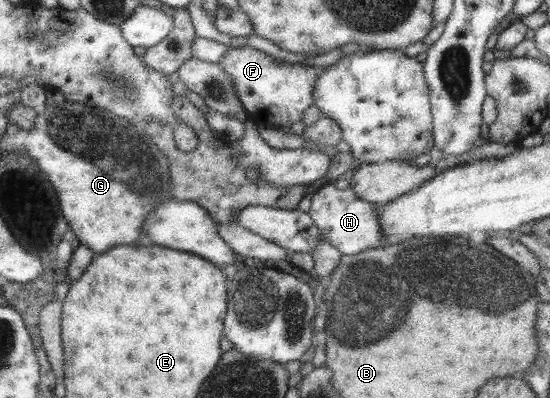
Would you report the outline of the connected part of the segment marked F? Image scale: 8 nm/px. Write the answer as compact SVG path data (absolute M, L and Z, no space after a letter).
M228 46L217 65L231 77L237 99L247 112L246 121L260 127L283 127L301 120L304 111L314 106L315 67L281 62L265 52L247 46Z

